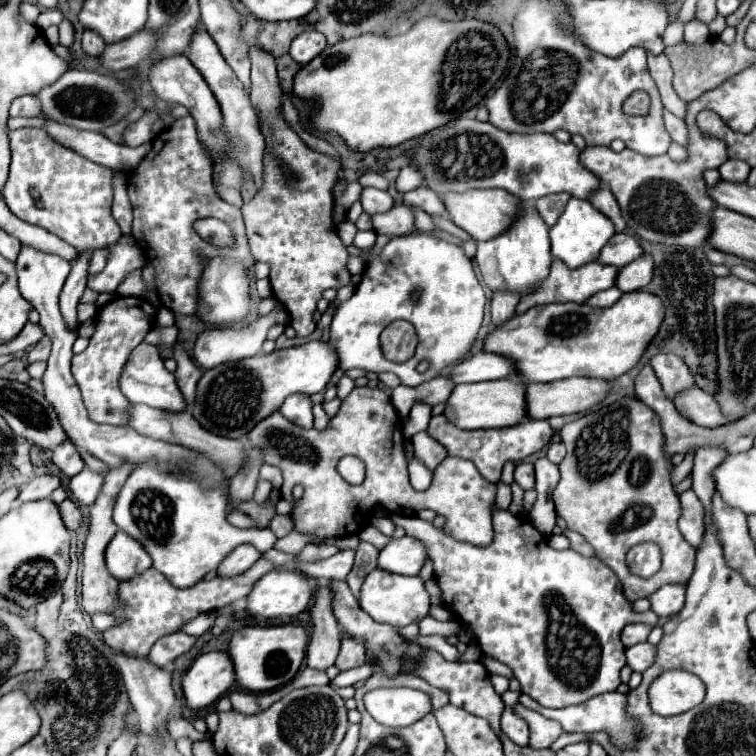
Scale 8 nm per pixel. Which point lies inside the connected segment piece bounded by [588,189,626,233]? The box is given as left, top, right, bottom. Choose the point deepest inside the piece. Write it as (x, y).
(602, 199)

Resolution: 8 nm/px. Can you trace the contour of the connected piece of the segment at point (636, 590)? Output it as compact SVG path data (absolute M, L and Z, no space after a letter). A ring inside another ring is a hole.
M620 399L608 407L602 407L596 413L584 415L560 429L560 439L564 441L568 453L560 463L560 483L556 485L552 499L556 513L566 521L570 531L578 531L594 549L602 563L606 563L620 579L624 595L628 601L650 595L668 583L686 585L694 573L696 549L680 535L678 517L680 517L680 499L670 483L670 465L664 459L664 437L660 431L660 419L656 413L640 403L640 399ZM642 541L654 541L662 549L662 569L650 577L642 579L632 575L626 567L626 551Z

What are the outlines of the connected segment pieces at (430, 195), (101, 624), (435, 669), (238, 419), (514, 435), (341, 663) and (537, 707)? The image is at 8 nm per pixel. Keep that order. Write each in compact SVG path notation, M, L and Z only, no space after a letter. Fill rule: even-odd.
M418 187L416 191L404 193L402 201L406 205L412 205L412 207L418 207L418 209L426 211L428 215L438 215L438 217L446 217L448 215L442 199L434 191L428 191L426 187Z
M94 613L94 615L92 615L92 625L94 625L98 631L106 631L106 629L118 625L118 623L120 623L120 621L114 619L114 617L108 615L108 613Z
M436 651L422 653L416 659L416 663L418 663L418 667L416 667L418 677L428 681L432 687L448 691L452 705L462 707L462 709L466 709L474 715L480 715L480 717L488 719L492 729L496 733L500 733L500 715L504 711L504 703L502 703L500 695L494 691L494 687L490 683L490 677L488 677L488 671L484 669L482 663L450 663Z
M308 341L308 343L298 345L298 347L274 351L270 355L262 353L262 355L250 357L250 359L224 363L220 367L204 371L202 379L198 381L198 393L196 393L196 403L192 407L192 415L208 431L216 431L218 435L228 435L232 439L240 439L260 419L264 419L264 415L270 415L274 409L278 409L280 403L284 403L284 399L288 395L292 395L292 393L312 395L312 393L322 391L328 385L328 381L332 379L332 375L334 375L336 369L338 369L336 349L330 343L326 343L326 341Z
M436 415L436 417L432 417L432 421L428 425L428 433L448 449L448 455L470 459L478 467L480 475L484 475L484 479L488 479L490 483L498 483L500 471L502 471L506 461L520 463L528 455L536 453L538 449L542 449L550 441L554 431L546 419L540 419L540 421L530 419L526 423L520 423L516 427L508 427L508 429L504 427L504 429L464 431L464 429L458 429L454 423L450 423L446 419L446 415Z
M344 635L342 645L340 645L340 655L336 659L336 667L340 671L346 671L346 669L352 669L352 667L358 667L358 665L364 665L364 663L366 663L364 643L354 639L354 637Z
M612 691L612 693L604 693L604 695L596 695L592 699L588 699L586 703L582 705L572 705L572 707L564 707L564 709L544 709L540 703L536 703L532 697L528 695L520 695L520 703L532 711L538 711L540 715L548 717L548 719L554 719L558 721L564 731L566 729L594 729L594 731L606 731L610 735L612 741L616 741L616 745L624 745L626 739L630 737L630 733L624 733L624 725L630 725L630 717L626 715L626 695L624 693L618 693L618 691ZM628 735L628 737L624 737Z

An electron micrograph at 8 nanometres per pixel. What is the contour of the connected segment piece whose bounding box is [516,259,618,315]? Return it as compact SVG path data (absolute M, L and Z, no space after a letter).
M558 259L552 263L550 267L550 275L548 279L544 279L544 283L540 283L540 291L536 291L536 295L528 295L528 299L520 299L516 313L526 313L530 307L536 305L548 305L548 303L584 303L588 297L592 297L598 291L610 289L616 281L618 275L618 267L614 265L600 265L600 263L588 263L588 267L580 267L580 271L572 271L568 269L564 263L560 263Z

